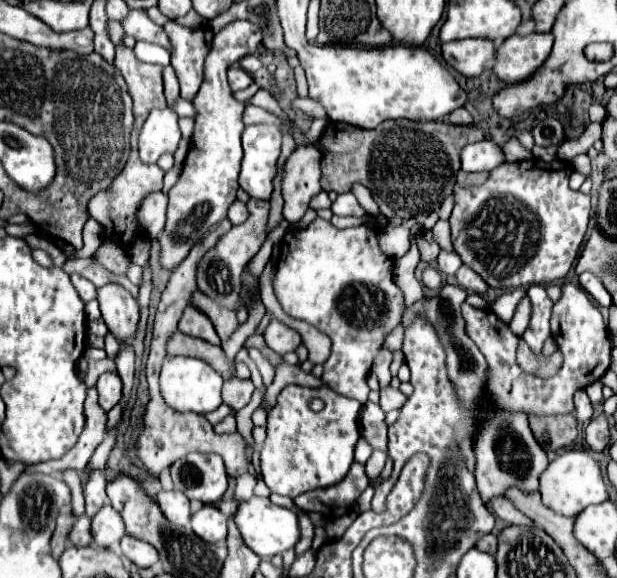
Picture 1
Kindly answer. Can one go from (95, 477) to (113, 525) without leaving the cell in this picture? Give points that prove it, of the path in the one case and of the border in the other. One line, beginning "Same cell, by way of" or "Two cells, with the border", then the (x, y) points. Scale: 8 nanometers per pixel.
Two cells, with the border (91, 518), (95, 517), (96, 513), (99, 513), (99, 510), (103, 508), (105, 504), (108, 504), (110, 502)

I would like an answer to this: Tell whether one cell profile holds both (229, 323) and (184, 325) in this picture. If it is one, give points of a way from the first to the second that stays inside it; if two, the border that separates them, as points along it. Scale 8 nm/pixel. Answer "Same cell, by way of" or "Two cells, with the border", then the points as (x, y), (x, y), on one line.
Two cells, with the border (190, 304), (200, 309), (201, 312), (205, 313), (205, 316), (209, 317), (209, 320), (212, 320), (221, 342)

